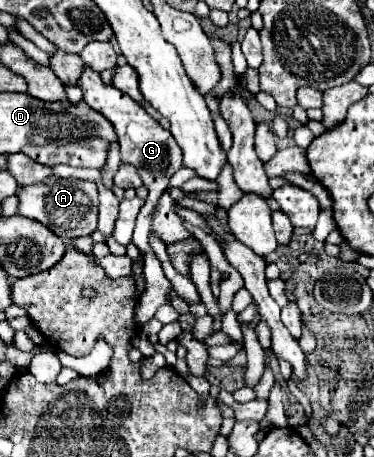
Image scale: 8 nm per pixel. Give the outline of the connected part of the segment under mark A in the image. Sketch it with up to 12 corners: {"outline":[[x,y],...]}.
{"outline":[[48,178],[18,190],[18,216],[56,236],[90,236],[98,188]]}

